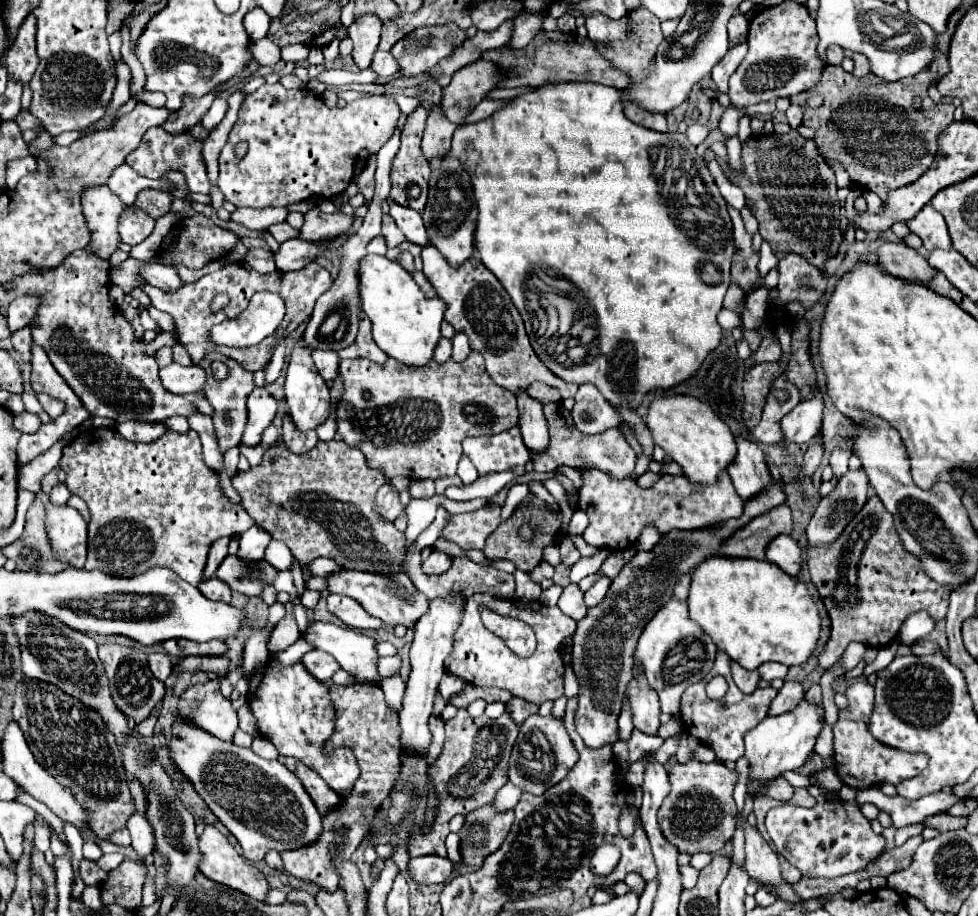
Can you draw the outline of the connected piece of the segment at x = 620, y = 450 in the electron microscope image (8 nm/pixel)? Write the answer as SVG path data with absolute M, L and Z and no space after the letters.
M544 404L544 416L548 420L550 446L544 454L540 454L540 458L532 458L536 472L552 474L560 466L572 466L584 470L596 468L614 478L630 478L636 462L636 452L628 446L620 430L606 430L604 434L584 436L572 426L572 418L568 418L568 412L562 408L562 404Z

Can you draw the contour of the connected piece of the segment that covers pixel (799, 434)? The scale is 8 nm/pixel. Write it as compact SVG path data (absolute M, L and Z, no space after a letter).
M814 386L814 396L808 400L802 400L790 414L784 416L782 420L782 430L784 430L784 440L786 442L810 442L822 426L822 410L824 410L824 400L822 392L818 386Z

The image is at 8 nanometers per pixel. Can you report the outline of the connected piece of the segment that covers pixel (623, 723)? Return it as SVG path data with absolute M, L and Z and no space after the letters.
M624 700L624 708L622 708L622 714L618 718L618 738L620 738L620 742L628 742L632 730L634 730L634 726L632 726L630 710L628 710L628 700Z

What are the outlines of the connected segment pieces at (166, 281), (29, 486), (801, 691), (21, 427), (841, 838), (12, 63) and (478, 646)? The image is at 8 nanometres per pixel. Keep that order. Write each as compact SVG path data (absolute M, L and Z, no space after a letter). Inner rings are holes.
M146 264L144 268L144 278L156 286L162 292L176 292L184 286L182 278L178 276L176 268L168 268L168 266L156 266L156 264Z
M56 442L56 446L52 446L50 450L46 450L44 454L40 454L38 458L34 458L28 466L22 466L18 470L18 488L22 490L30 490L30 492L40 492L40 482L42 478L56 468L56 464L62 458L62 450L68 442Z
M786 680L784 686L782 686L782 690L780 690L780 694L776 696L776 702L772 702L770 716L794 710L804 700L804 694L806 694L806 688L802 686L802 682Z
M22 412L22 414L14 416L14 422L12 422L12 426L18 432L22 432L22 434L34 434L34 432L38 432L40 424L42 422L38 420L38 416L36 414L30 414L30 412Z
M840 798L826 800L814 808L800 808L790 804L772 808L766 816L766 830L776 846L776 852L808 878L834 878L840 874L864 870L886 850L884 836L874 834L870 820L864 818L860 808Z
M30 14L18 28L18 36L6 54L6 68L14 82L28 84L32 74L36 72L38 54L34 38L36 38L36 18L32 18Z
M474 594L467 600L460 626L454 632L452 652L444 660L444 666L446 666L446 672L472 682L474 686L502 688L502 690L512 692L512 696L516 696L516 698L522 698L522 700L528 700L528 702L540 706L542 702L556 700L564 692L564 662L560 660L562 658L560 646L566 636L574 634L574 630L576 630L576 622L570 616L562 614L562 610L558 606L550 608L536 600L500 602L500 600L492 598L490 594ZM480 606L486 606L502 616L518 618L518 620L526 622L528 626L532 626L536 640L538 640L538 648L536 648L534 656L524 658L524 660L514 656L498 636L488 632L480 620Z

